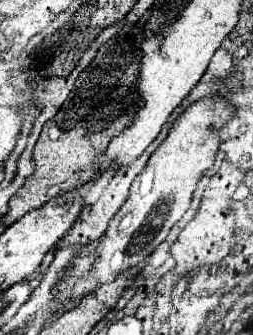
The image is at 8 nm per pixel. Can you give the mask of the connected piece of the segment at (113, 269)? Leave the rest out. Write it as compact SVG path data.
M213 96L209 100L195 102L181 114L181 118L169 130L167 140L151 154L139 178L133 180L129 198L117 210L115 218L109 220L105 234L97 240L97 258L91 264L91 270L77 280L71 298L63 304L63 308L69 310L77 306L83 296L97 290L97 286L113 282L121 272L143 262L167 238L171 226L179 222L189 208L197 180L213 166L213 158L219 146L215 130L231 118L231 112L233 106L229 102L225 102L221 96Z

